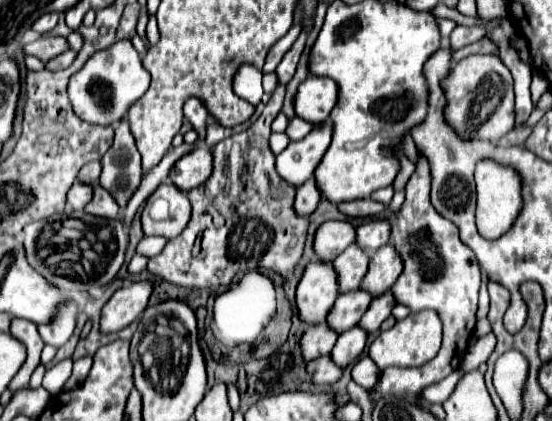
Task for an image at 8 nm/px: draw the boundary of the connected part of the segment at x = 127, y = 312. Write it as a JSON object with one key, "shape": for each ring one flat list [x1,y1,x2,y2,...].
{"shape":[[146,281,128,283,120,287,102,309,100,331,108,335,128,327,146,309,150,293,152,293,152,285]]}

